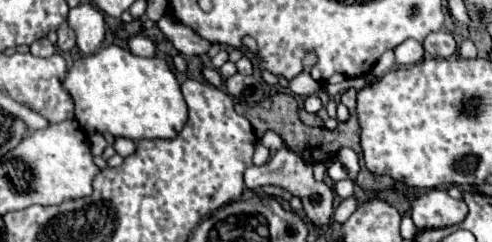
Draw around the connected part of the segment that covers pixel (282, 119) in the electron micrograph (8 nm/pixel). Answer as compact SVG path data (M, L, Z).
M348 89L348 109L350 109L350 119L346 123L340 123L338 129L334 131L328 131L328 129L318 129L318 127L306 127L300 119L298 119L298 105L294 101L292 95L286 95L286 93L276 93L264 101L260 101L258 105L236 105L236 111L240 115L244 115L250 123L252 123L252 129L254 133L260 137L264 135L268 129L276 131L288 149L296 151L298 155L302 155L306 161L310 163L316 163L316 161L322 161L324 157L328 157L330 153L336 153L340 147L352 147L358 157L362 155L362 149L360 149L360 123L358 123L358 117L356 117L356 93L358 89Z

